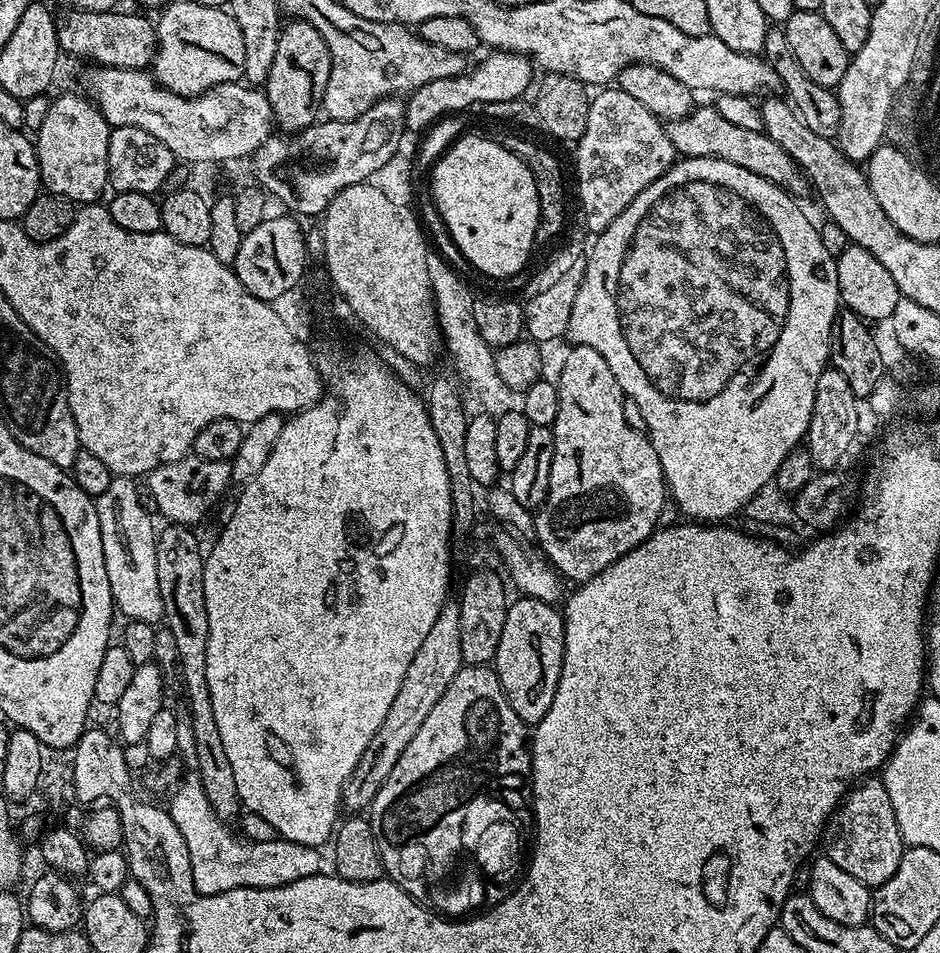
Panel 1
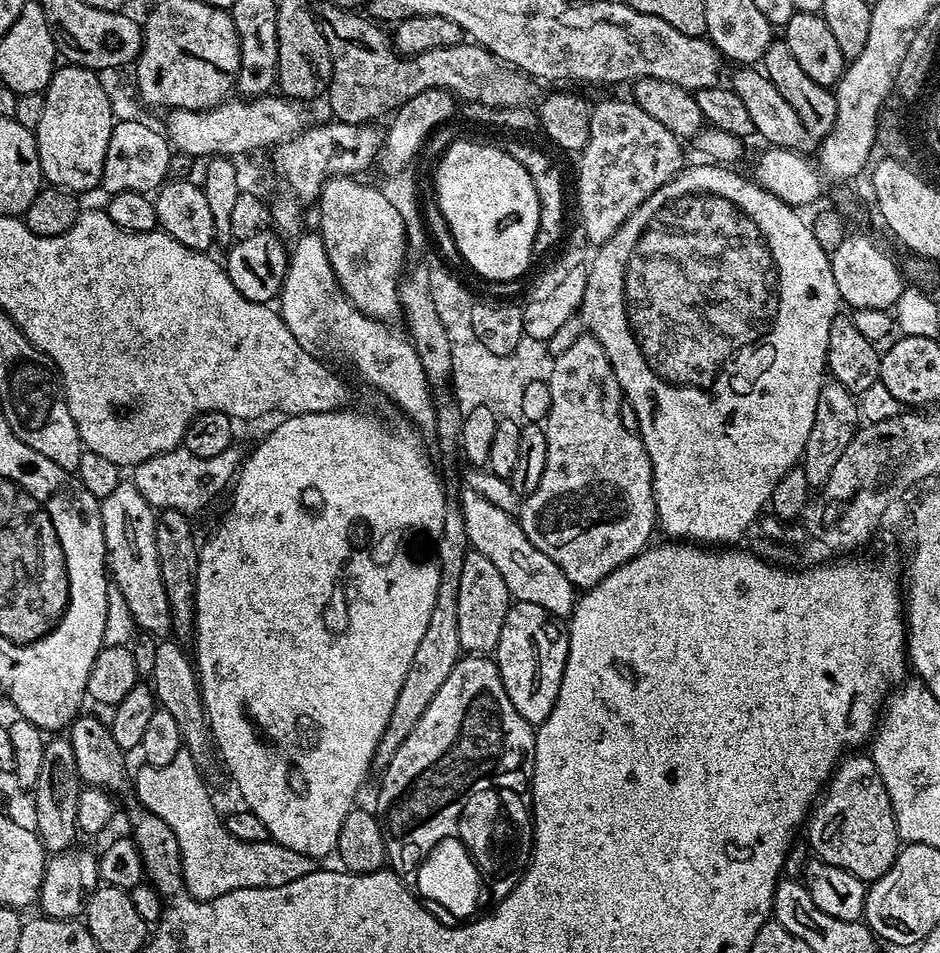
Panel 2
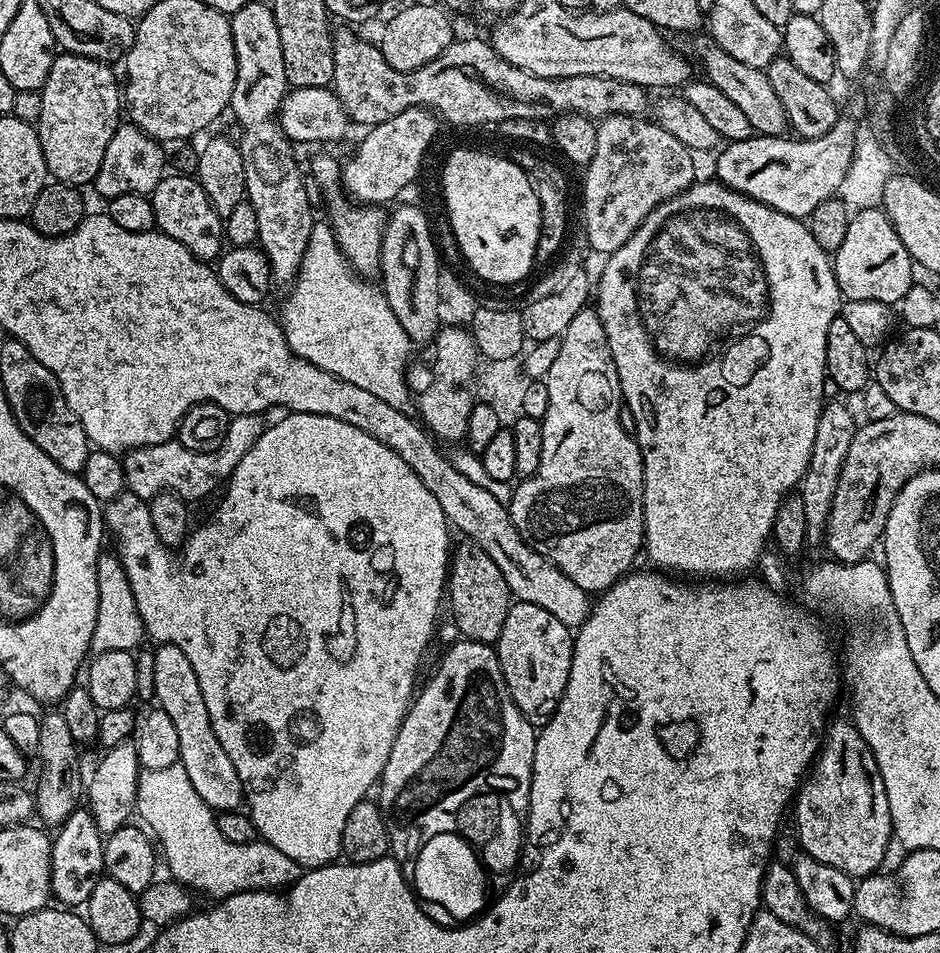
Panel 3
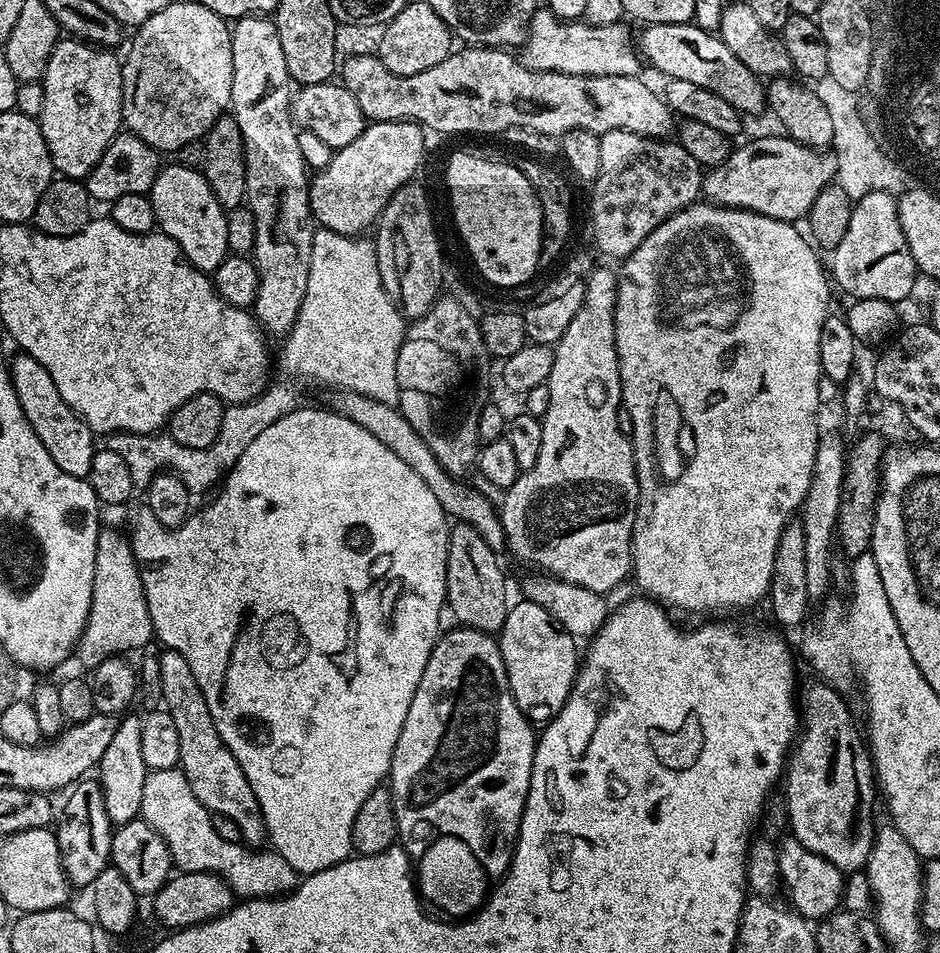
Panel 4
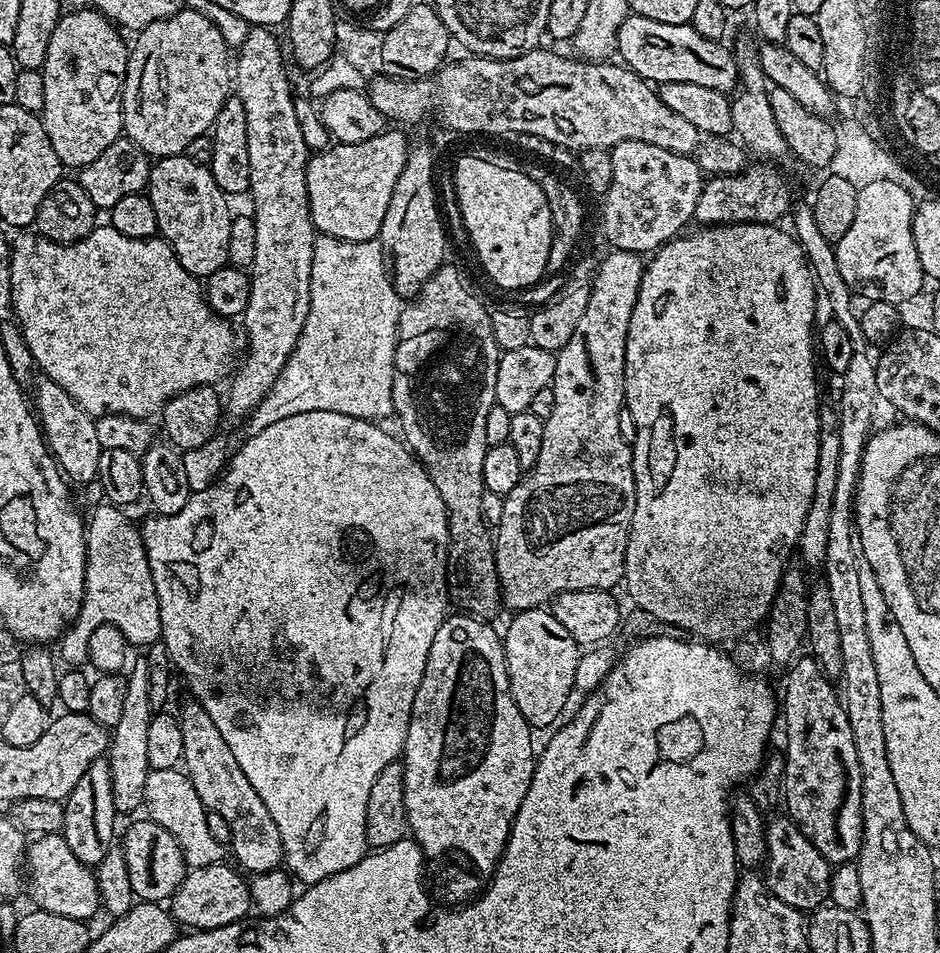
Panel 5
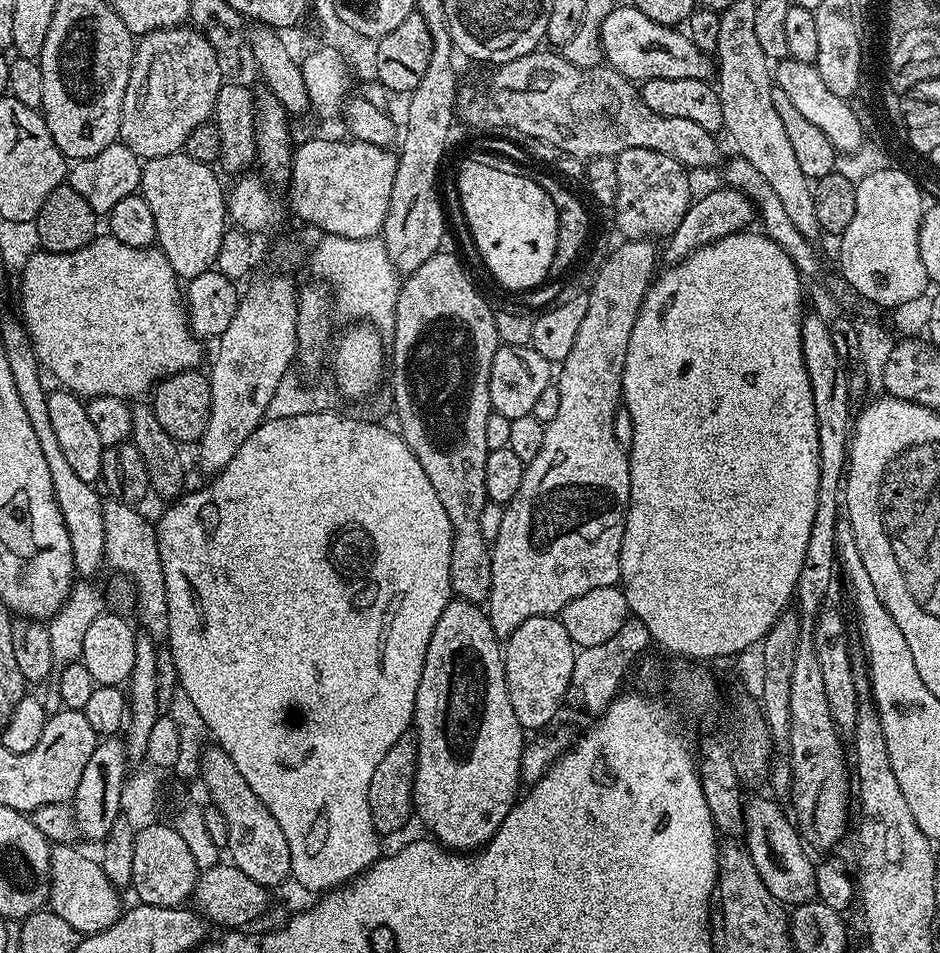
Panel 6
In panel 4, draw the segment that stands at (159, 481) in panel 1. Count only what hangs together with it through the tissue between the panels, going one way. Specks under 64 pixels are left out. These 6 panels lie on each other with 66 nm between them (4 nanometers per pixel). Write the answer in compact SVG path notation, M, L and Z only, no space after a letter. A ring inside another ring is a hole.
M269 383L260 395L244 404L227 405L222 414L222 430L218 430L218 438L205 448L182 446L167 434L150 436L133 436L131 434L112 434L107 437L106 447L114 450L114 454L122 454L126 467L130 469L130 478L137 489L147 489L148 483L157 472L174 472L182 478L189 493L204 492L207 488L215 489L223 481L228 472L242 458L246 446L266 430L266 426L274 426L278 418L290 414L298 407L296 392L288 384Z

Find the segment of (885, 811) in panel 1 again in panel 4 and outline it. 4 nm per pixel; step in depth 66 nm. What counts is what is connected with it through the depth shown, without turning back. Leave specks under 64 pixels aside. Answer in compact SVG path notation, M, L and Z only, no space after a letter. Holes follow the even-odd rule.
M812 678L805 688L803 685L799 689L798 711L802 717L802 727L786 764L782 793L788 801L791 835L799 844L806 846L806 850L816 852L841 872L851 874L865 867L875 841L878 821L872 815L876 812L878 781L865 733L861 725L860 728L856 725L847 702L839 694L833 685L820 678Z

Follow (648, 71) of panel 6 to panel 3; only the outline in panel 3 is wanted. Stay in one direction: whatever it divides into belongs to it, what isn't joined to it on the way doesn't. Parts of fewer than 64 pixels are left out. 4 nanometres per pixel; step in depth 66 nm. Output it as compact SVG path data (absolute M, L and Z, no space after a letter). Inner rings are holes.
M696 34L691 40L691 55L700 59L705 72L703 75L708 83L718 86L718 90L722 90L722 94L726 94L730 102L735 102L744 111L753 133L761 136L782 136L789 131L786 110L782 110L782 102L778 102L778 94L774 94L774 86L770 86L770 78L765 69L745 66L743 62L738 62L738 58L730 58L726 50L722 50L712 41L711 35Z

